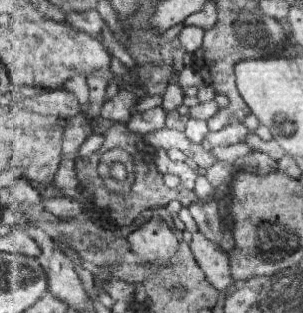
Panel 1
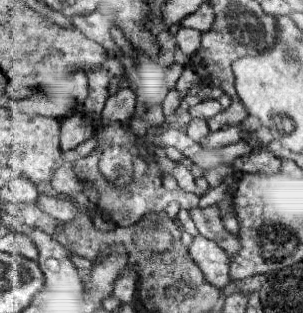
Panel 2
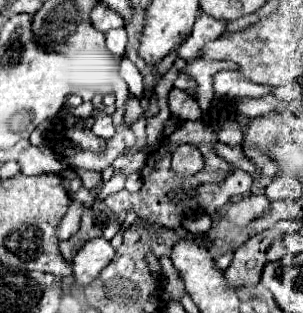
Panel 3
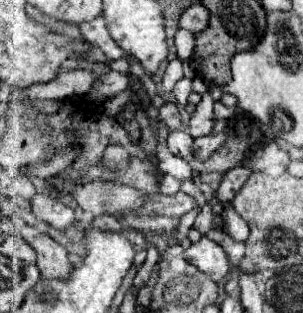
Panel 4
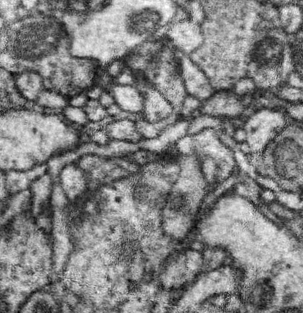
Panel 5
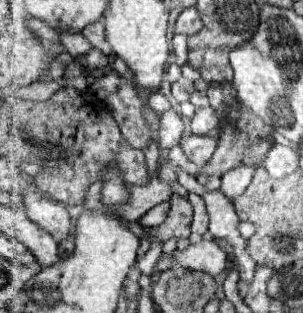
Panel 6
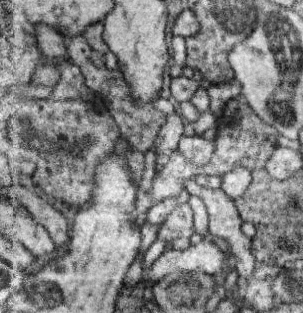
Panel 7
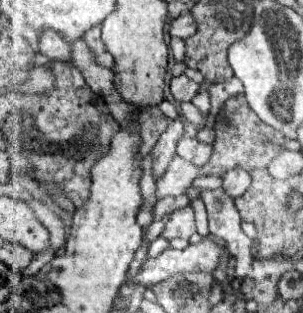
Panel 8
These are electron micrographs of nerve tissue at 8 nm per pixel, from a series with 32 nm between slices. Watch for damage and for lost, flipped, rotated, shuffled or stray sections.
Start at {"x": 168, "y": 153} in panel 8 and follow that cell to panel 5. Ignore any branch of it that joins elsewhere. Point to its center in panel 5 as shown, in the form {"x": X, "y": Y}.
{"x": 126, "y": 130}

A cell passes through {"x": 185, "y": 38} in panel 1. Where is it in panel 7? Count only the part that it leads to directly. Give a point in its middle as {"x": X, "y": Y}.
{"x": 178, "y": 43}

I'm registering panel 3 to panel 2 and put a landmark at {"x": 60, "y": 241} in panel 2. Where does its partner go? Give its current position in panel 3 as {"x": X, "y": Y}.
{"x": 242, "y": 241}

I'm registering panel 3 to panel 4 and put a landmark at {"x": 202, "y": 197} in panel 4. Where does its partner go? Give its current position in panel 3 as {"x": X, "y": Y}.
{"x": 100, "y": 197}

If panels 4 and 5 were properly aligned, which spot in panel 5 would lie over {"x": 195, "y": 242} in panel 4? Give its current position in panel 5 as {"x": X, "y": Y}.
{"x": 245, "y": 135}

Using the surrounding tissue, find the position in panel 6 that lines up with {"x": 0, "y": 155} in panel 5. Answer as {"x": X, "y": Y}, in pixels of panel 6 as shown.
{"x": 116, "y": 9}

